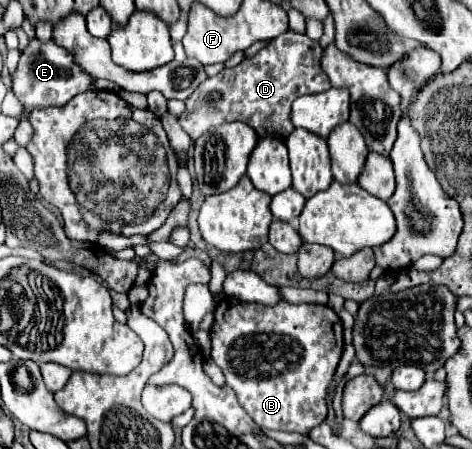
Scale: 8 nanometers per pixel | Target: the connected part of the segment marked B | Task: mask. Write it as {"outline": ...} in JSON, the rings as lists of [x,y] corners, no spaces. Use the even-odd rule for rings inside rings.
{"outline":[[[224,297],[214,311],[212,359],[222,369],[226,385],[234,389],[238,403],[246,413],[262,427],[276,431],[308,433],[312,427],[326,419],[326,389],[334,377],[338,361],[342,357],[342,321],[326,305],[294,305],[278,303],[276,307],[264,307],[258,303],[246,303],[236,297]]]}

